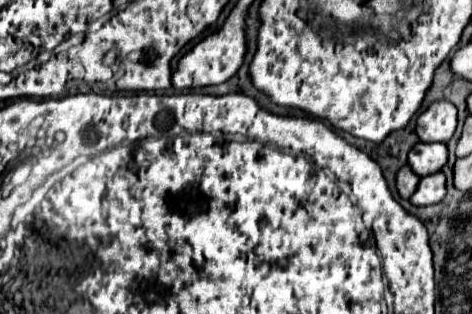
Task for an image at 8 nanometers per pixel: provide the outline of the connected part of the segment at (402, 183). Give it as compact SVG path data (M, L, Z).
M408 165L400 167L398 173L396 173L396 189L398 189L398 195L402 199L408 199L412 195L412 191L418 187L418 181L420 181L420 177Z

